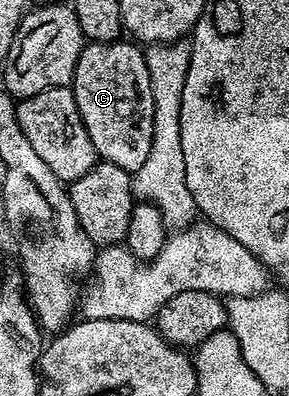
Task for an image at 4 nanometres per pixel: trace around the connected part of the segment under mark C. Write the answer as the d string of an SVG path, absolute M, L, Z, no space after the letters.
M85 43L70 87L97 157L136 173L150 155L154 138L154 97L145 53L135 43L124 43Z

